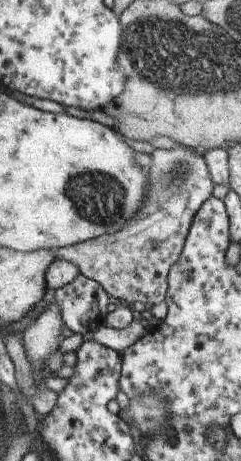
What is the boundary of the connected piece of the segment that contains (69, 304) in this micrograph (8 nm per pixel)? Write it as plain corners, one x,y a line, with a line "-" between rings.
81,274
77,278
55,291
61,316
71,332
87,334
104,324
111,305
105,289

